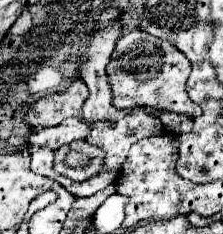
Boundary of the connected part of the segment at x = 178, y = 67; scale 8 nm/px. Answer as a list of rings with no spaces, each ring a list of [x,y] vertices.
[[[142,30],[124,34],[114,48],[112,60],[106,66],[106,74],[114,96],[112,106],[118,110],[132,106],[154,106],[160,110],[180,112],[192,118],[202,114],[200,106],[194,104],[184,90],[184,84],[190,74],[190,62],[180,50],[170,46],[170,42],[166,40],[142,34]]]

